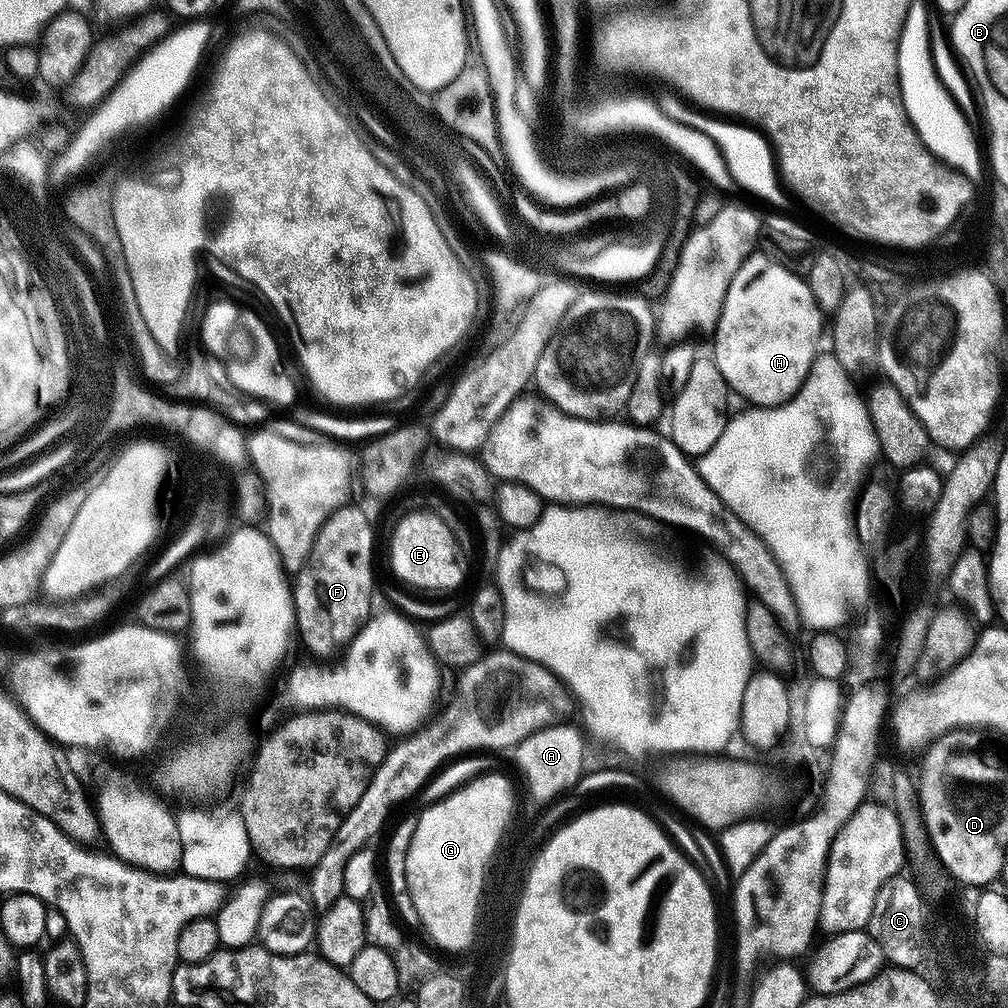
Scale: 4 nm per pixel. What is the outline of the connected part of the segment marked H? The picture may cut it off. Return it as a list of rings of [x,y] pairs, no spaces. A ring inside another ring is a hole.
[[[753,254],[749,256],[748,261],[738,270],[738,274],[734,274],[734,278],[730,282],[730,290],[726,290],[726,298],[720,311],[720,320],[716,324],[716,331],[714,333],[714,339],[716,339],[714,359],[729,389],[735,395],[737,392],[742,399],[749,400],[747,403],[752,406],[775,406],[777,404],[785,404],[785,402],[791,400],[796,395],[796,391],[803,386],[804,380],[808,376],[808,371],[812,368],[812,363],[816,361],[818,355],[816,343],[820,340],[820,319],[822,319],[820,307],[814,302],[814,294],[810,290],[805,277],[786,270],[786,266],[774,262],[766,255]]]

